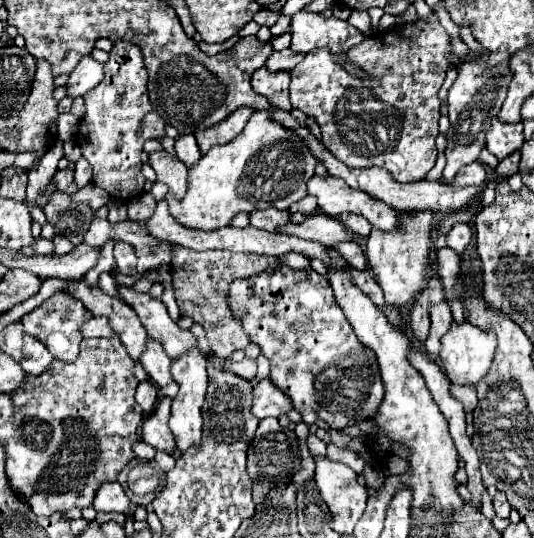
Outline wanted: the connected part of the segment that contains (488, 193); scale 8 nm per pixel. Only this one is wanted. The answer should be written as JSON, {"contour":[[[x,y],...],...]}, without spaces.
{"contour":[[[497,178],[495,181],[488,183],[485,190],[480,195],[482,207],[487,207],[494,202],[495,188],[504,178]]]}

